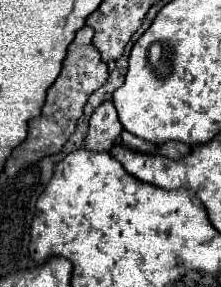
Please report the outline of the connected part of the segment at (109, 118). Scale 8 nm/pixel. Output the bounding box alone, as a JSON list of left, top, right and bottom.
[86,101,122,151]

